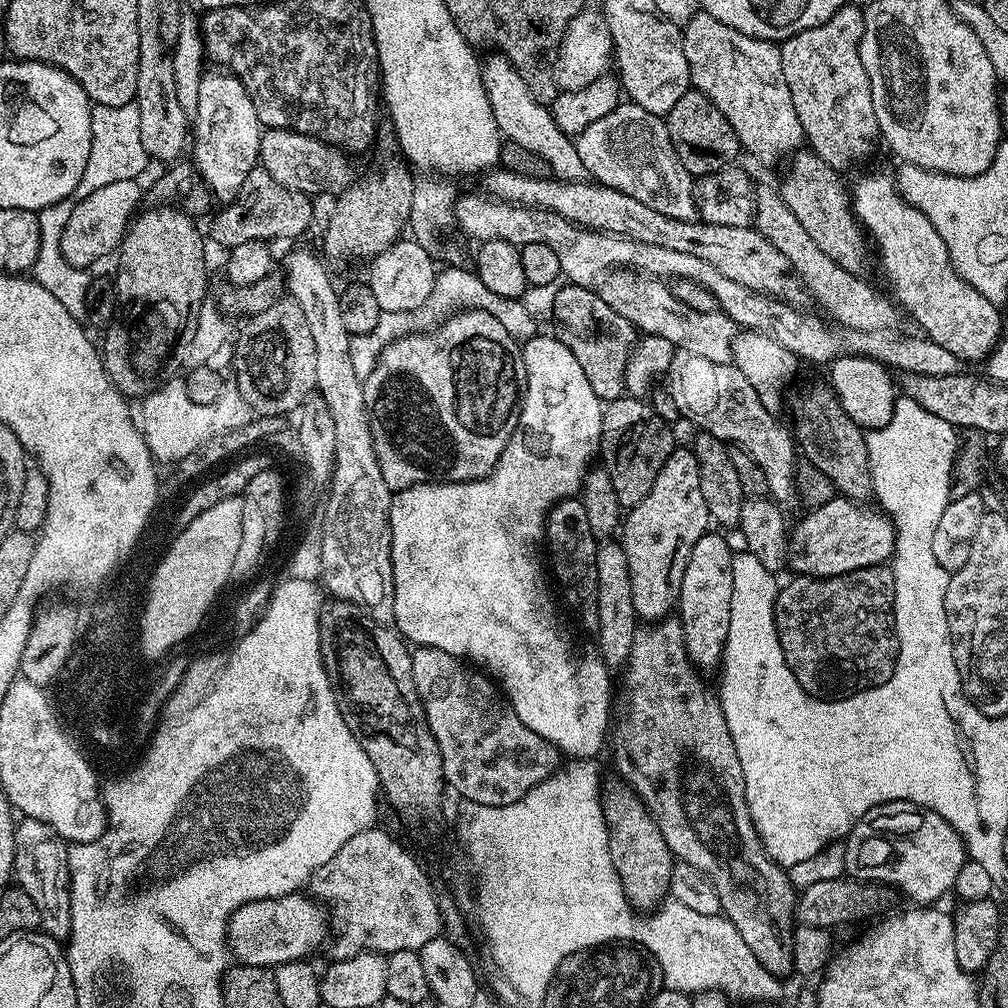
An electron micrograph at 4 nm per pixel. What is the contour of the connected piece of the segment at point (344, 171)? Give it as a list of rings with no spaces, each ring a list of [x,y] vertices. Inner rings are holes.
[[[264,128],[260,133],[259,167],[286,186],[286,190],[302,192],[309,198],[316,198],[319,192],[339,194],[352,185],[354,173],[349,153],[334,148],[324,140],[307,136],[305,132],[293,132],[291,128]]]

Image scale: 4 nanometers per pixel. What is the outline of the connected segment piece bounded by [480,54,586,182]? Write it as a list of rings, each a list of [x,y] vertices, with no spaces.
[[[488,55],[492,56],[483,57],[480,74],[490,102],[490,110],[494,114],[494,122],[500,127],[501,137],[518,142],[518,146],[538,154],[538,158],[544,159],[546,166],[550,166],[555,179],[583,181],[586,173],[582,158],[578,158],[575,139],[556,125],[551,111],[545,105],[539,104],[534,94],[530,94],[526,82],[522,82],[518,70],[514,70],[514,66],[505,56]]]

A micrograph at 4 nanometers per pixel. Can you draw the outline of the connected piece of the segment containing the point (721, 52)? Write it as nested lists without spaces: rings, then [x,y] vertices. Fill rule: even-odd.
[[[703,10],[697,11],[696,16],[683,25],[682,35],[692,79],[691,87],[706,94],[706,98],[710,98],[710,102],[714,102],[714,106],[718,106],[718,110],[726,114],[726,122],[734,126],[734,134],[738,134],[740,147],[745,153],[757,156],[764,164],[772,164],[775,160],[783,161],[791,157],[805,143],[802,122],[798,122],[798,114],[794,111],[794,102],[790,98],[790,86],[786,86],[786,74],[782,74],[780,50],[773,41],[750,38],[718,22],[718,18]]]

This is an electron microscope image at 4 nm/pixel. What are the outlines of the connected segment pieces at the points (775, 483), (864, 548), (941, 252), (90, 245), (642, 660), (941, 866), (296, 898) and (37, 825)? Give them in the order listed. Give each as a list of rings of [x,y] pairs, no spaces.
[[[677,350],[668,367],[666,383],[668,383],[666,390],[674,398],[674,406],[681,417],[685,416],[690,423],[697,424],[700,432],[708,432],[729,446],[741,448],[747,456],[754,458],[754,462],[758,462],[758,466],[762,466],[762,474],[766,474],[767,495],[776,503],[787,506],[791,502],[792,496],[794,500],[797,495],[794,466],[798,459],[798,448],[794,443],[793,433],[789,429],[787,432],[776,421],[777,417],[774,413],[766,410],[766,406],[762,406],[762,398],[758,398],[754,386],[750,386],[750,382],[746,382],[746,374],[742,374],[742,370],[738,370],[733,363],[715,364],[706,358],[701,358],[698,354]]]
[[[837,498],[835,500],[831,500],[830,502],[826,502],[822,506],[818,506],[817,508],[805,511],[803,514],[804,517],[801,518],[800,521],[796,524],[796,529],[794,527],[791,529],[790,535],[788,537],[788,550],[786,555],[786,564],[790,569],[793,568],[793,573],[799,574],[804,578],[823,578],[825,576],[841,576],[842,574],[846,574],[847,572],[853,572],[854,570],[862,570],[866,566],[878,566],[879,564],[888,564],[891,561],[895,550],[896,550],[896,527],[892,525],[891,520],[888,519],[887,516],[884,515],[883,511],[877,510],[875,507],[869,506],[864,502],[856,502],[853,503],[851,500],[845,500],[843,498]]]
[[[868,172],[853,188],[851,185],[850,203],[860,227],[870,234],[871,243],[884,251],[880,268],[888,279],[891,299],[897,300],[918,323],[924,324],[923,331],[930,334],[942,350],[950,350],[950,354],[962,362],[987,361],[1002,336],[1001,309],[982,298],[982,294],[954,270],[946,242],[942,242],[930,218],[907,204],[896,189],[895,179],[884,172]]]
[[[119,179],[118,182],[110,182],[107,186],[102,186],[99,190],[94,190],[92,194],[90,194],[90,197],[84,198],[80,201],[77,201],[71,210],[71,216],[70,221],[67,222],[66,226],[63,228],[63,234],[62,238],[60,239],[60,249],[62,250],[63,257],[66,258],[68,262],[75,268],[87,268],[93,267],[93,263],[106,257],[108,254],[112,253],[112,255],[119,249],[119,245],[121,241],[124,238],[125,233],[127,232],[128,225],[132,222],[133,218],[135,217],[135,214],[137,213],[137,210],[139,209],[139,202],[143,201],[144,198],[144,192],[143,189],[139,186],[140,182],[135,179]]]
[[[665,618],[637,627],[636,641],[622,675],[624,688],[628,691],[626,752],[634,752],[630,764],[638,764],[638,770],[642,770],[646,778],[652,778],[642,780],[642,790],[646,790],[645,800],[650,800],[650,806],[654,806],[651,814],[658,830],[662,830],[662,838],[666,838],[666,846],[670,846],[679,863],[694,866],[694,870],[700,870],[710,878],[710,882],[714,882],[721,913],[734,922],[746,946],[754,950],[754,958],[758,958],[770,974],[787,977],[786,974],[792,972],[792,937],[798,890],[790,882],[787,871],[764,852],[746,806],[742,762],[738,762],[734,738],[730,738],[717,693],[704,685],[700,677],[703,675],[688,656],[679,619]]]
[[[891,800],[889,804],[874,806],[850,830],[850,834],[843,841],[846,850],[846,864],[844,871],[849,877],[859,878],[864,882],[875,882],[881,886],[901,892],[912,899],[916,906],[932,906],[943,898],[947,892],[951,893],[958,878],[958,870],[962,870],[966,859],[964,837],[956,835],[954,826],[946,822],[938,813],[922,808],[918,804],[911,804],[905,800]]]
[[[292,892],[289,896],[246,902],[246,906],[238,906],[238,910],[234,910],[226,929],[228,951],[233,961],[273,970],[279,968],[281,964],[294,964],[308,958],[315,948],[320,948],[323,944],[325,947],[329,936],[327,911],[311,895],[300,892]]]
[[[24,818],[16,824],[14,846],[16,847],[12,867],[14,880],[19,887],[30,894],[30,898],[34,898],[40,911],[40,928],[49,936],[67,937],[72,931],[72,919],[70,918],[72,879],[68,869],[69,845],[49,826],[48,822]]]

